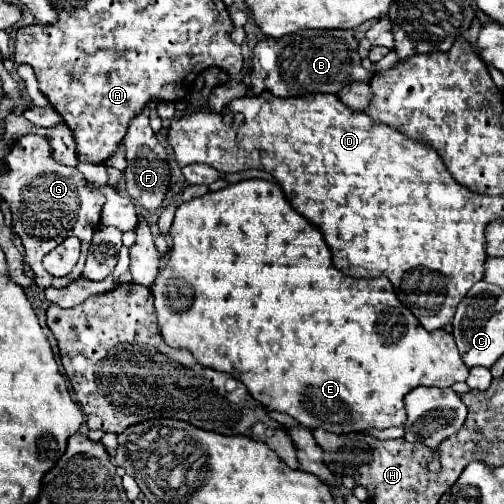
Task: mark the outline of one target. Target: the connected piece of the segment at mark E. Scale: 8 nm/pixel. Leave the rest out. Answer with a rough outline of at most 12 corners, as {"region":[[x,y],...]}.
{"region":[[271,180],[183,202],[173,348],[335,434],[467,380]]}

